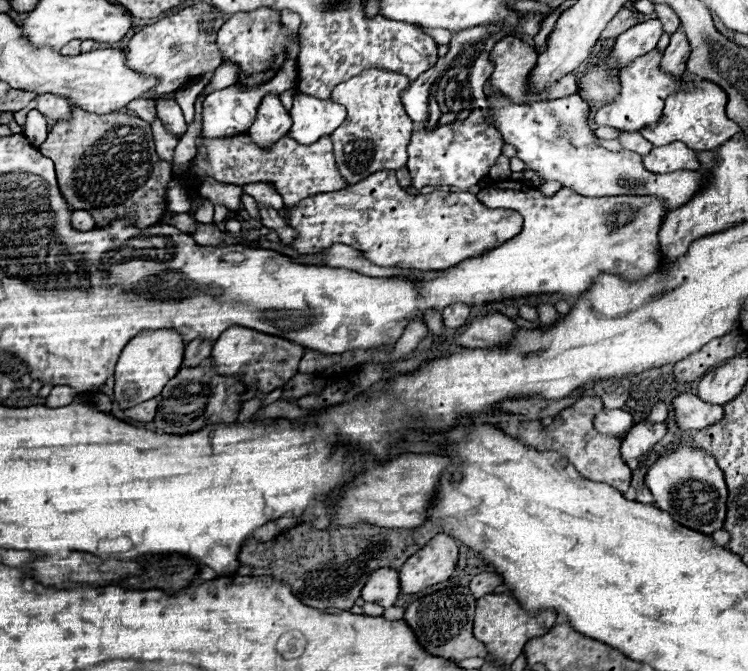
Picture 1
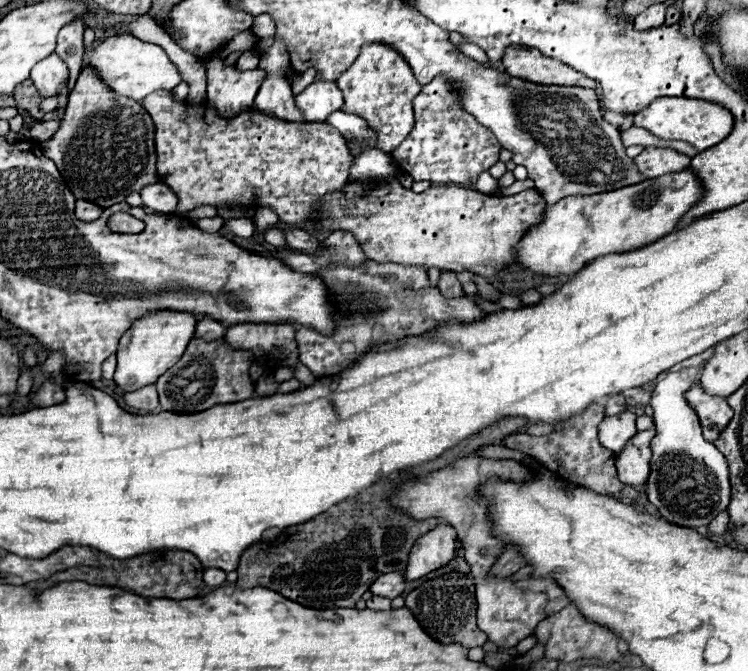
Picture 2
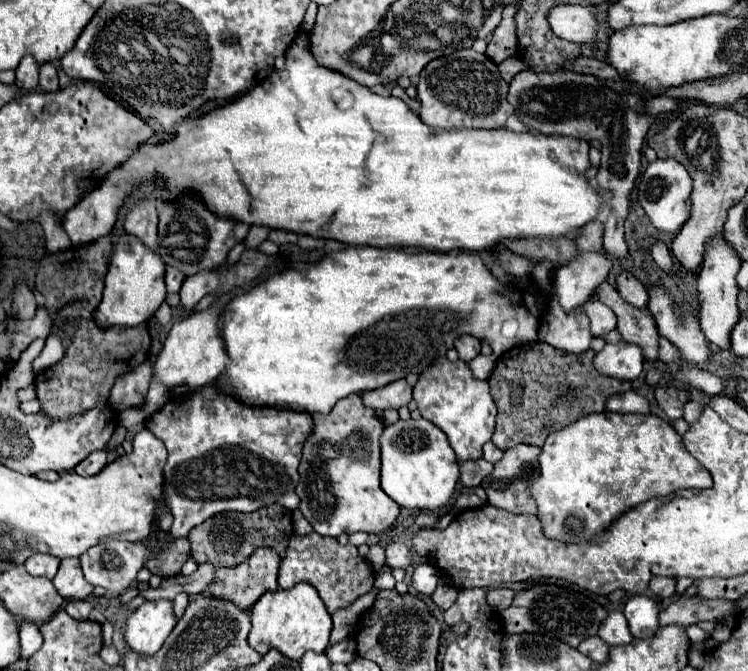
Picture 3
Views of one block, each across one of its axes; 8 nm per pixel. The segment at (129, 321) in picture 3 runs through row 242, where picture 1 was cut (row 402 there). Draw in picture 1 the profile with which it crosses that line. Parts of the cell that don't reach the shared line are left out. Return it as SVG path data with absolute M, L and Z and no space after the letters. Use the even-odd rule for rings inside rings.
M146 330L138 336L134 336L126 348L120 354L120 360L116 364L116 402L120 408L132 408L136 404L142 404L146 400L152 400L160 396L162 388L168 384L170 378L174 378L182 366L184 360L184 342L182 336L174 330Z

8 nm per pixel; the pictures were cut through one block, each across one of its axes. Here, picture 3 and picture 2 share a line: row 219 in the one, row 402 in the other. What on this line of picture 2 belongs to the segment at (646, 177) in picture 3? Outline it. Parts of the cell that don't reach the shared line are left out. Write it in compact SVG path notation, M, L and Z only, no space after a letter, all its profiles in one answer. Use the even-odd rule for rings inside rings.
M692 366L692 368L684 368L678 372L670 372L666 374L664 380L660 380L654 390L652 390L652 398L650 398L650 408L652 408L652 418L654 418L654 426L656 426L656 436L650 444L652 448L652 470L650 470L650 478L646 482L648 486L648 500L658 508L660 516L676 526L684 526L684 528L696 528L696 526L708 526L722 510L728 508L730 502L730 468L726 458L722 456L722 452L706 442L702 438L702 430L700 430L700 422L698 416L694 412L694 408L690 408L690 404L684 398L684 392L698 382L702 372L702 366Z

